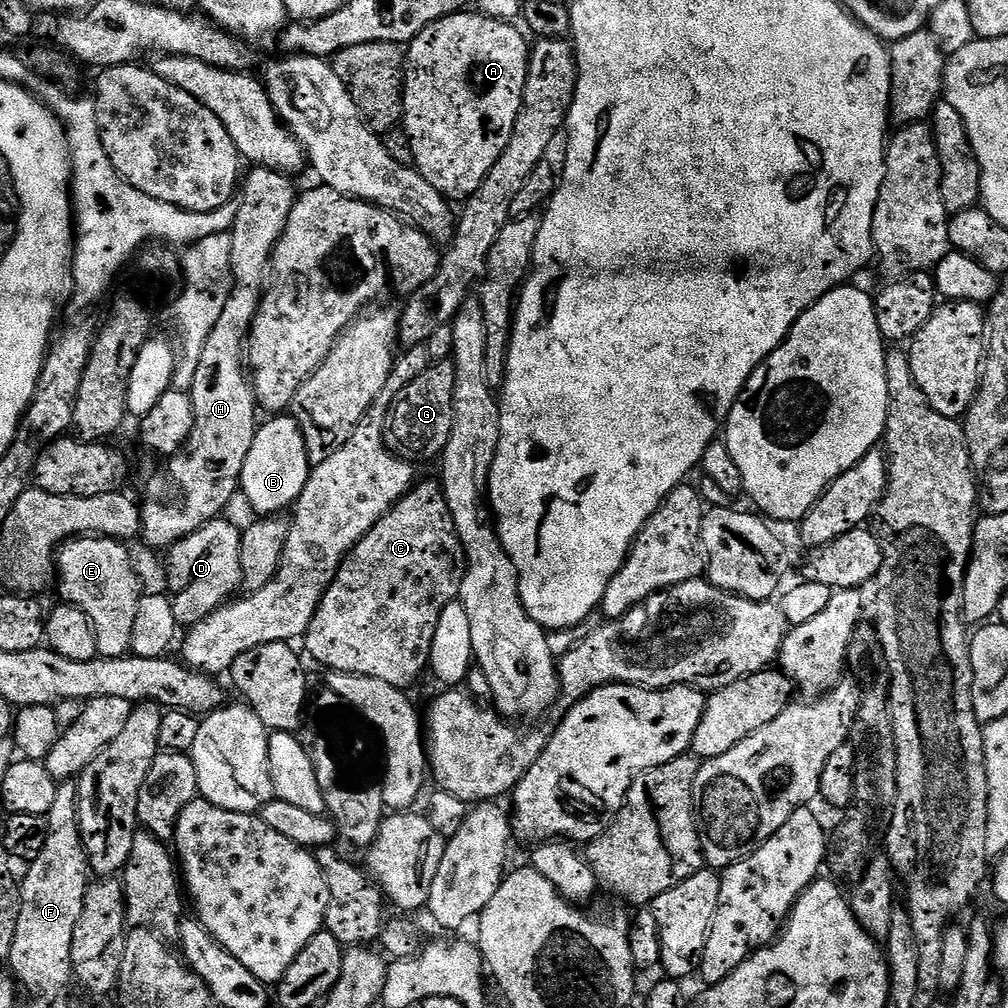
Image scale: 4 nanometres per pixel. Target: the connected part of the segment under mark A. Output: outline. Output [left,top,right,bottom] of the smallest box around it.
[402,10,530,202]

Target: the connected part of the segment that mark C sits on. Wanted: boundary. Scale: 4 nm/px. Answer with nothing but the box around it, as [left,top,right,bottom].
[302,479,466,690]

